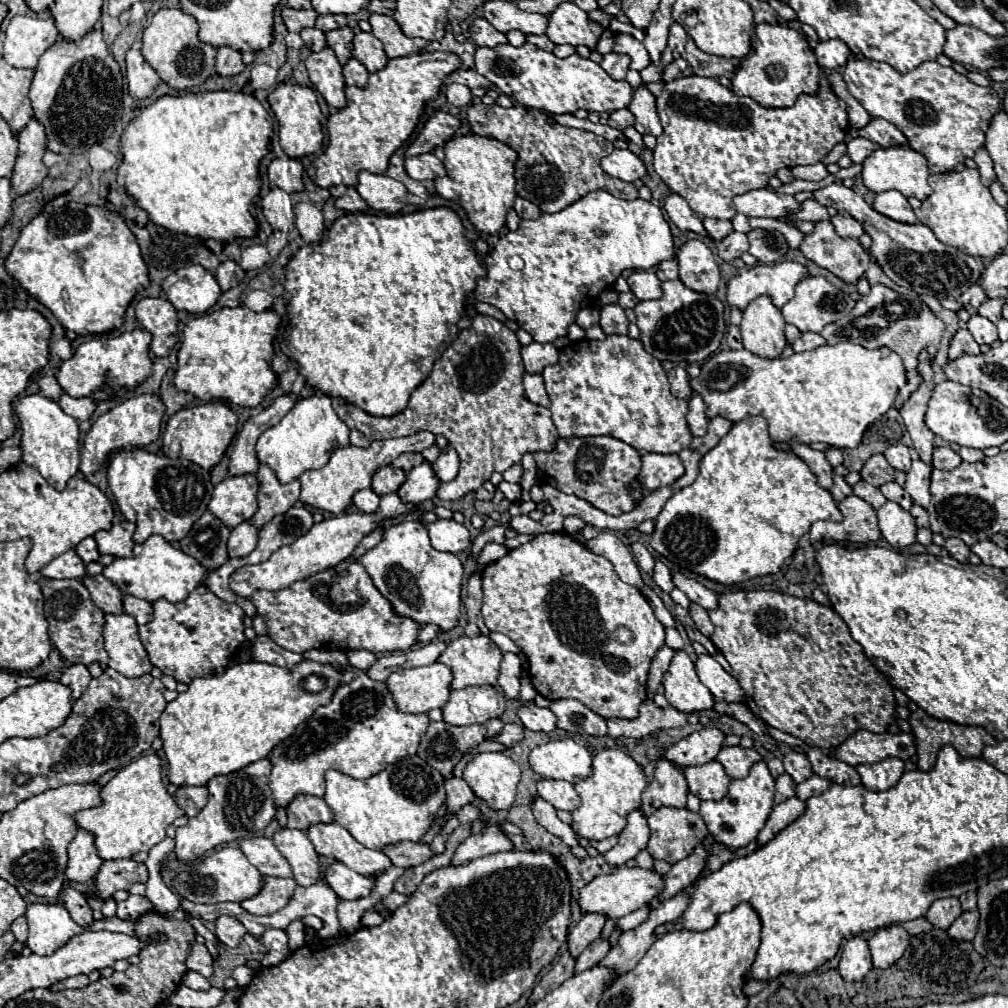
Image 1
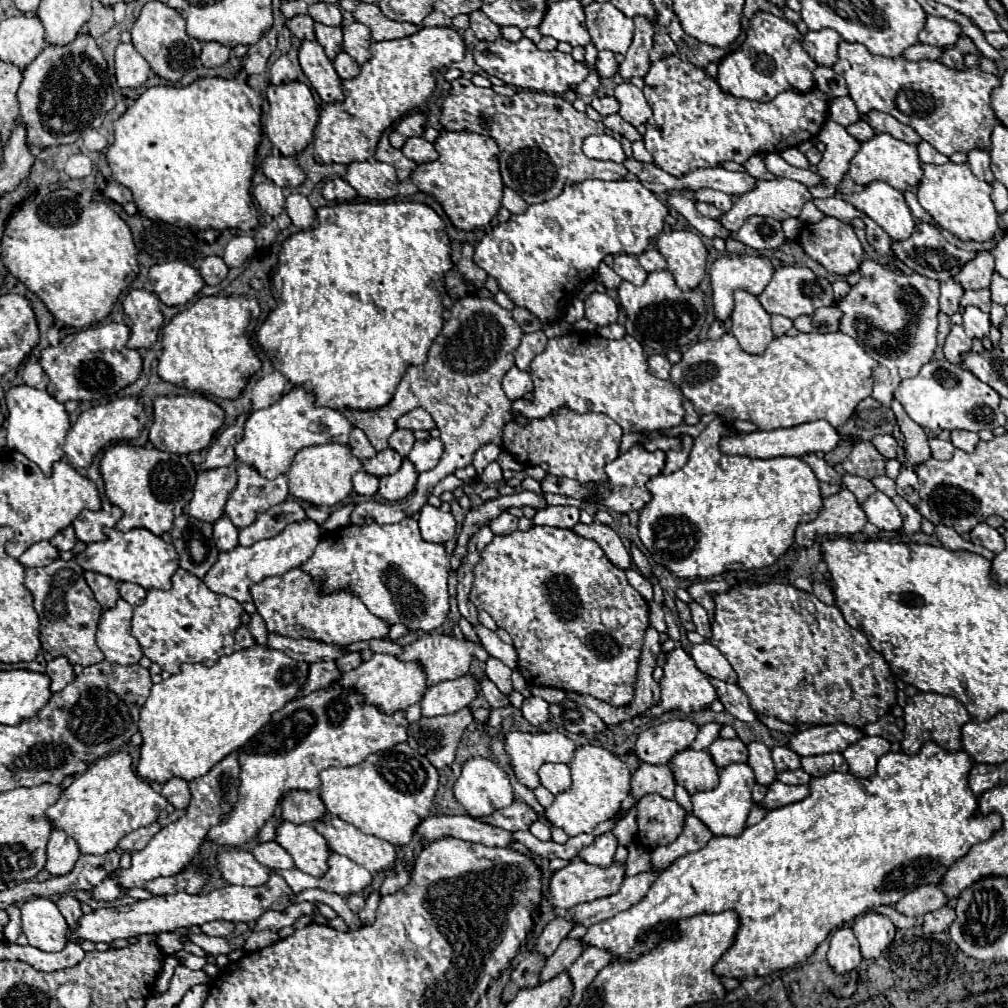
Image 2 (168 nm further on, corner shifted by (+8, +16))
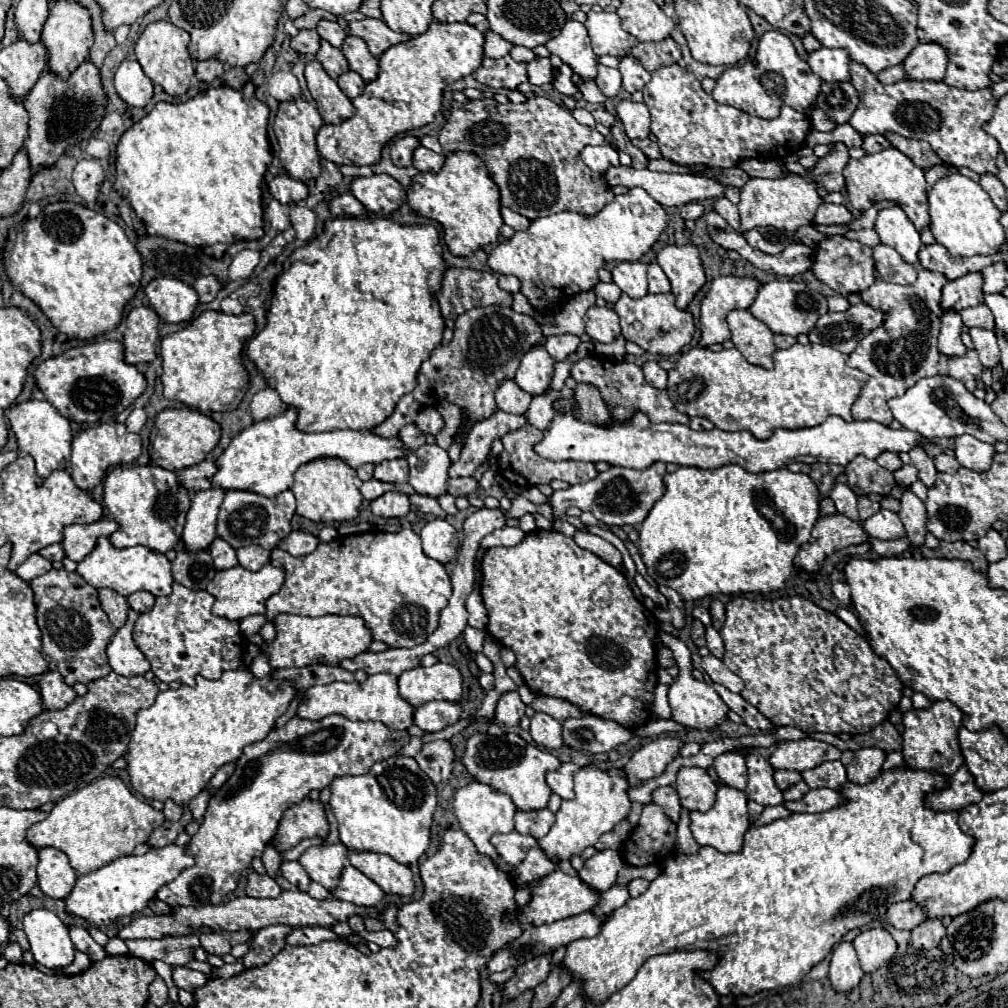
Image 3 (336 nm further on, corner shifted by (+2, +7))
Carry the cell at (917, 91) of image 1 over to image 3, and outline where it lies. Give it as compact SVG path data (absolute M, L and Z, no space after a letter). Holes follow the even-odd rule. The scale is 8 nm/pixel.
M856 61L850 63L850 83L856 87L860 97L860 105L854 111L850 125L860 135L894 131L902 137L930 143L934 153L946 165L968 167L978 175L986 171L996 173L994 163L1000 153L1000 145L994 137L990 137L982 129L982 125L992 119L992 113L998 105L998 99L992 95L992 87L968 91L948 87L942 81L912 81L912 79L884 85L878 81L876 73L872 73L866 65L860 65Z

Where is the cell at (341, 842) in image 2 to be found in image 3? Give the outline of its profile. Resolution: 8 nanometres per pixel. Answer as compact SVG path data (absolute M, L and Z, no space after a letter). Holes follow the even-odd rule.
M348 849L348 861L366 877L372 877L372 881L376 881L376 885L380 885L384 893L394 893L394 895L414 893L412 871L384 853Z

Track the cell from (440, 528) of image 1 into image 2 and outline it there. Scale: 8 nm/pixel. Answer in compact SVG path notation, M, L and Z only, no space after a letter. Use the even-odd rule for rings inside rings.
M424 504L420 510L420 534L426 542L444 544L454 538L456 532L456 520L450 512L442 512L440 508L434 508L430 504Z

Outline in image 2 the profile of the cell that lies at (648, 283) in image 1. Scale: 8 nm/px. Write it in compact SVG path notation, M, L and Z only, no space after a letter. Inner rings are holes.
M618 254L618 256L614 256L612 270L622 280L632 282L634 286L642 286L646 282L646 276L648 276L646 270L638 264L638 258L636 256L630 256L630 254Z

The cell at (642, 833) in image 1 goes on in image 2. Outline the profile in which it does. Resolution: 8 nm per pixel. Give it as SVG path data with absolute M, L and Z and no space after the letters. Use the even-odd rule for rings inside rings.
M606 832L606 834L598 836L590 846L582 848L580 854L578 854L578 858L584 860L584 862L588 862L588 864L606 868L606 866L612 864L616 848L618 848L618 842L614 840L614 834Z

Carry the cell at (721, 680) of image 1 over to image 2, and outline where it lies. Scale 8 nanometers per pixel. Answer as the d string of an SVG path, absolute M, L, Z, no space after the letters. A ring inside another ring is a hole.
M710 642L694 644L692 650L690 650L690 656L694 658L696 666L704 674L708 674L712 678L718 678L718 680L724 680L724 682L736 682L736 672L732 670L730 662Z

